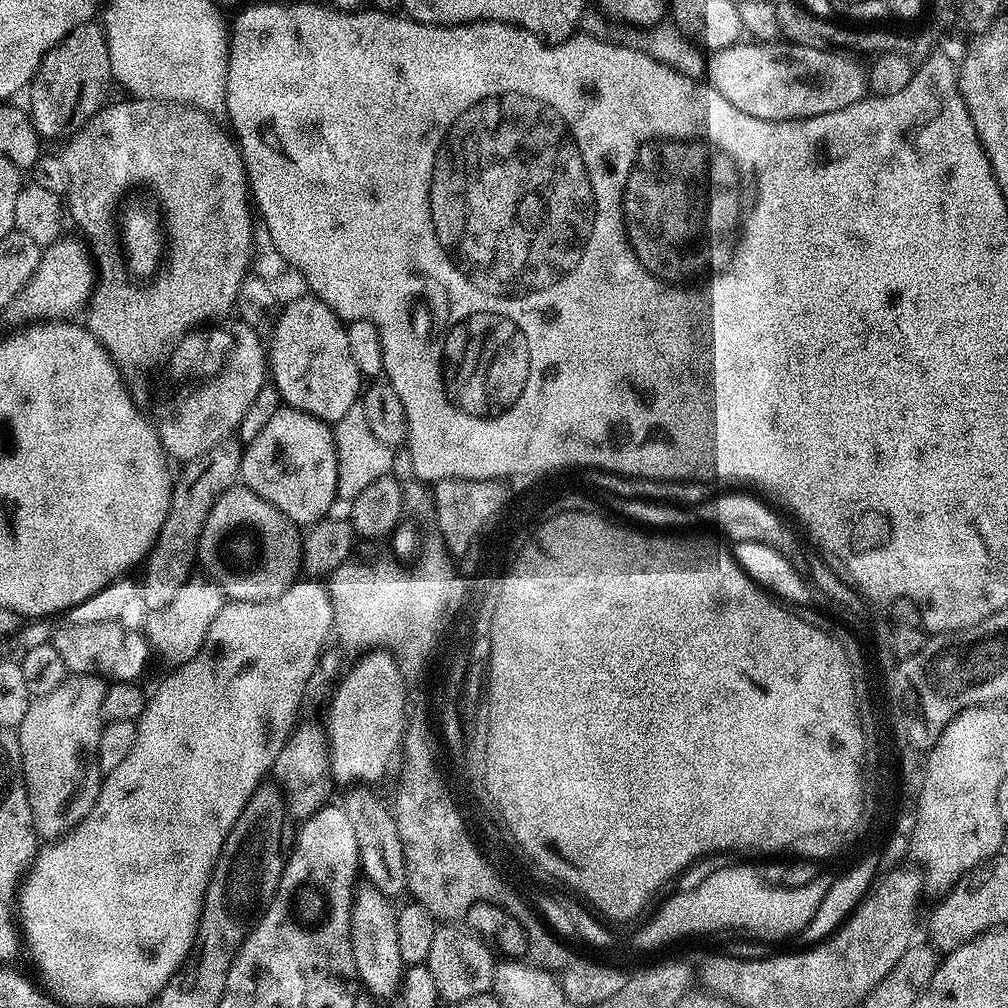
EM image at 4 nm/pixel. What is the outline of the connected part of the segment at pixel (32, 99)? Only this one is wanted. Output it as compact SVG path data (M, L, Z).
M96 22L79 24L41 58L36 75L30 81L26 92L27 107L36 132L45 141L63 141L74 135L94 113L104 107L109 99L108 87L113 87L113 84L108 39L104 36L103 27Z

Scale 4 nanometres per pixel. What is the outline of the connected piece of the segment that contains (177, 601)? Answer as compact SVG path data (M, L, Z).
M193 578L186 586L182 586L182 590L178 590L178 595L170 602L170 606L149 615L152 617L148 620L146 638L151 647L155 651L157 648L172 666L190 662L190 658L202 650L202 642L206 642L206 630L210 630L210 624L218 618L225 603L225 594L218 585L207 578Z

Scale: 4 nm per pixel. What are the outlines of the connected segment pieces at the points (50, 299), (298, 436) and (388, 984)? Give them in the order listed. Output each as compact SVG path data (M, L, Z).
M61 238L47 245L40 253L40 265L32 283L27 284L13 306L13 314L24 322L35 318L61 320L72 318L76 311L87 305L94 287L94 266L89 255L76 240Z
M281 406L266 422L262 434L243 449L239 479L243 487L266 498L297 526L316 525L327 517L330 504L337 498L338 458L333 429L317 416Z
M360 886L356 889L356 899L352 904L352 925L350 938L354 950L356 974L361 985L368 987L367 995L377 1001L388 1000L395 997L400 991L400 981L406 967L402 954L398 954L398 922L396 921L397 909L392 908L393 901L381 894L378 889L371 886Z

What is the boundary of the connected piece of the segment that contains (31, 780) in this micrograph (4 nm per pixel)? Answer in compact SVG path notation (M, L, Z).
M72 674L68 679L45 696L35 697L22 718L18 735L20 738L20 761L24 767L24 785L32 811L32 824L37 837L44 842L56 842L68 836L92 813L96 796L100 792L102 773L98 762L98 738L104 729L102 698L106 684L101 677L87 674Z

